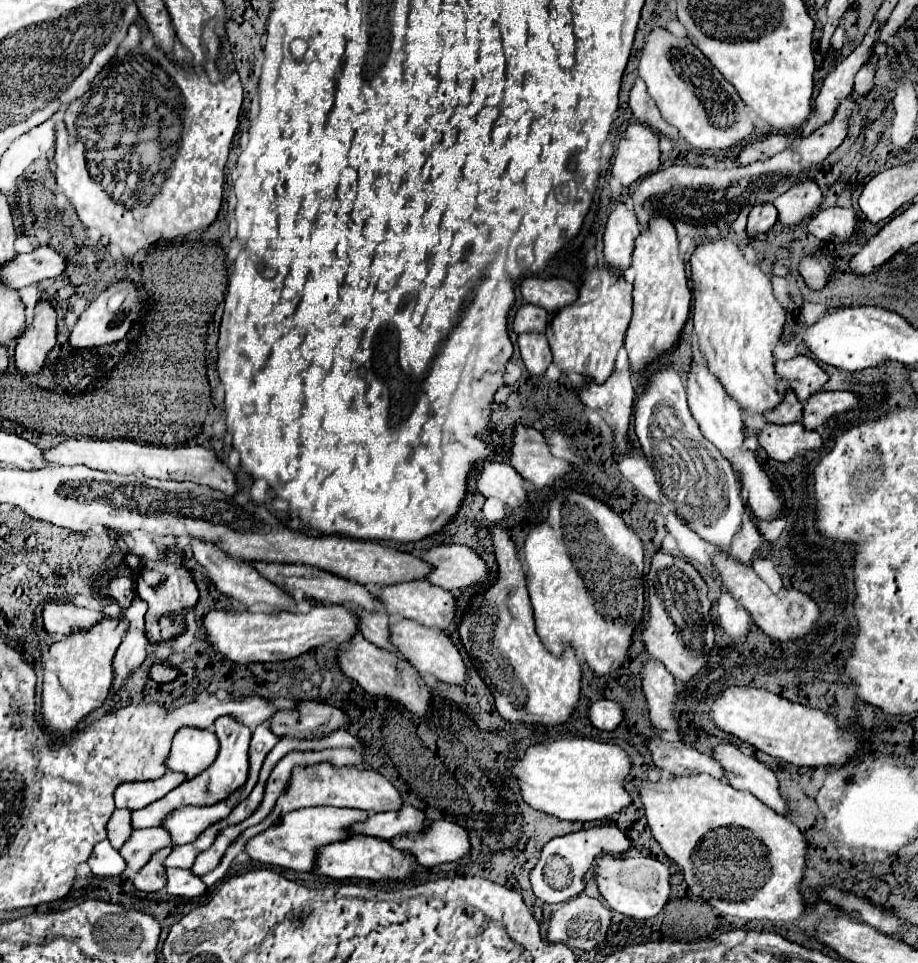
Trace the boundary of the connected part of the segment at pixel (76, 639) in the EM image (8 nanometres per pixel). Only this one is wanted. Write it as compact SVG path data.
M125 614L107 616L89 630L75 630L69 638L51 644L43 676L43 724L53 738L71 734L77 724L109 696L113 684L113 656L129 628Z

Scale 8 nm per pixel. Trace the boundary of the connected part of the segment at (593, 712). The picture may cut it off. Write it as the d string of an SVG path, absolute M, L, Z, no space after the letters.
M599 700L589 706L589 722L597 730L615 730L623 720L623 708L613 700Z

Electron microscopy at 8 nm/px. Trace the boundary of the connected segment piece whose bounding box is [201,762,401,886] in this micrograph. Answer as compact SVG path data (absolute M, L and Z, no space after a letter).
M319 762L319 764L313 764L313 766L295 766L293 772L291 772L289 782L285 786L285 794L279 796L279 800L275 802L275 806L269 812L269 816L263 822L243 830L237 836L237 840L225 850L225 856L221 858L221 864L217 864L217 868L213 868L213 872L207 872L205 876L201 876L201 880L207 886L213 886L215 882L219 882L223 878L223 874L231 866L233 858L245 848L247 840L251 840L257 832L263 832L271 824L277 824L277 820L283 814L291 812L291 810L316 806L356 808L367 812L387 812L387 810L399 810L401 808L401 796L399 796L399 792L395 790L395 786L387 778L383 778L381 774L377 774L371 768L357 768L357 766L341 766L341 768L337 768L337 766L329 764L329 762Z

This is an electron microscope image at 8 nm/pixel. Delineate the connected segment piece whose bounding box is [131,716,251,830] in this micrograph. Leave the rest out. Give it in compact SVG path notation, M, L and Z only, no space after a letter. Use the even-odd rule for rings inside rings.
M221 716L215 720L215 734L219 740L219 754L217 760L205 770L201 772L201 776L195 776L193 780L183 782L181 786L177 786L175 790L171 790L167 796L163 796L161 800L131 812L131 824L133 830L137 828L149 828L149 826L157 826L163 822L163 818L173 812L179 806L209 806L209 804L217 804L221 800L225 800L229 794L233 794L237 788L241 788L247 780L247 772L249 772L249 742L251 742L251 730L245 728L243 724L235 722L231 716Z

